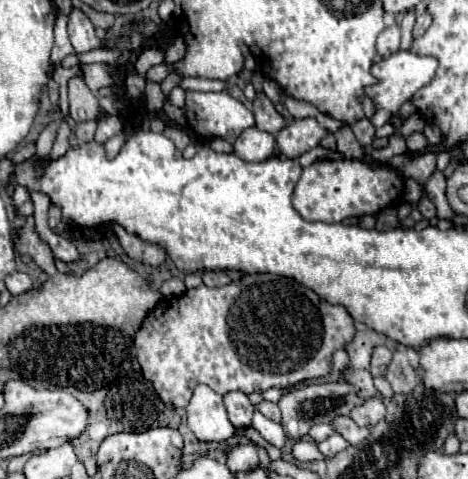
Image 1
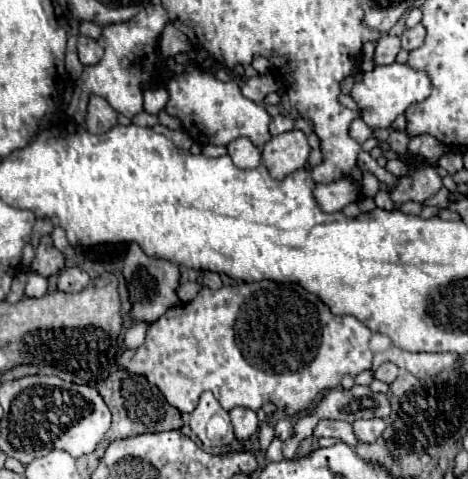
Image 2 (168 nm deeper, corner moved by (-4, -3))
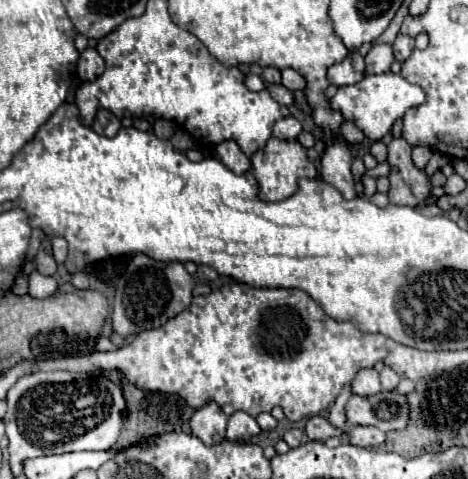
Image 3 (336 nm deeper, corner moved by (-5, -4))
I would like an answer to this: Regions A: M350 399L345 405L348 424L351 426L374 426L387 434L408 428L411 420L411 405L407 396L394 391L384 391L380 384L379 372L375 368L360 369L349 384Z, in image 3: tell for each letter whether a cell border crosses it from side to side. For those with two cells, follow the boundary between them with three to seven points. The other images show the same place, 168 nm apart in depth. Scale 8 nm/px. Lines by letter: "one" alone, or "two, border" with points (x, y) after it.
A: two, border (383, 390), (367, 396), (351, 394)

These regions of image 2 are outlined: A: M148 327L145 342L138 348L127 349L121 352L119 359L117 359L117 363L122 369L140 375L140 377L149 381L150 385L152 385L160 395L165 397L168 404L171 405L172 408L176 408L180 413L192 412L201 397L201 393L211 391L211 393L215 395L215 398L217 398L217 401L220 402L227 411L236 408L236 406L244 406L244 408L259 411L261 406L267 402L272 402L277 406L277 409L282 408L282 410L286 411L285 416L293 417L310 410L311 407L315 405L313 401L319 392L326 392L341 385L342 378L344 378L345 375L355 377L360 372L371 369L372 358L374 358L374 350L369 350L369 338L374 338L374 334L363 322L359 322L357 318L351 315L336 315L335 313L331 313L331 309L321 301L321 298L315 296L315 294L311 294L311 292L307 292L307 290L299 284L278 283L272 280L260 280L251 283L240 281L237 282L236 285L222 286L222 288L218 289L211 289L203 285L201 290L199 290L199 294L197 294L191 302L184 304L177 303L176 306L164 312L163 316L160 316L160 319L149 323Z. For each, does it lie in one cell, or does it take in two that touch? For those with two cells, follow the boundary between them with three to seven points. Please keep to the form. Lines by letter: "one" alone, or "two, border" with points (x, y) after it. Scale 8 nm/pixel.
A: one

